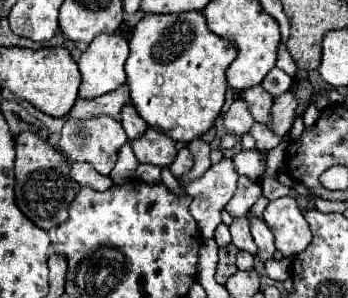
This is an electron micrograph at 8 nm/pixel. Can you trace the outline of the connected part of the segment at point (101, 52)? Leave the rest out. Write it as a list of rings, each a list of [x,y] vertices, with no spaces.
[[[120,34],[96,36],[78,60],[82,72],[80,98],[96,98],[116,90],[126,82],[124,62],[128,58],[128,40]]]

